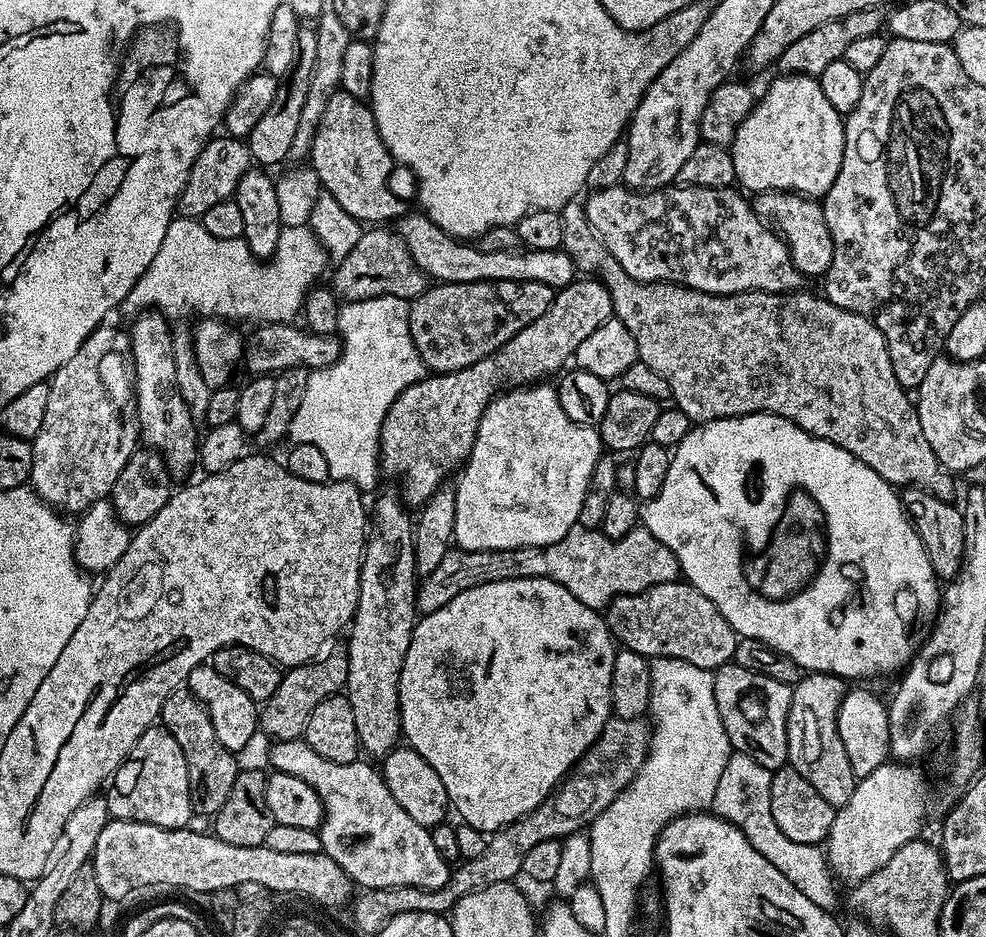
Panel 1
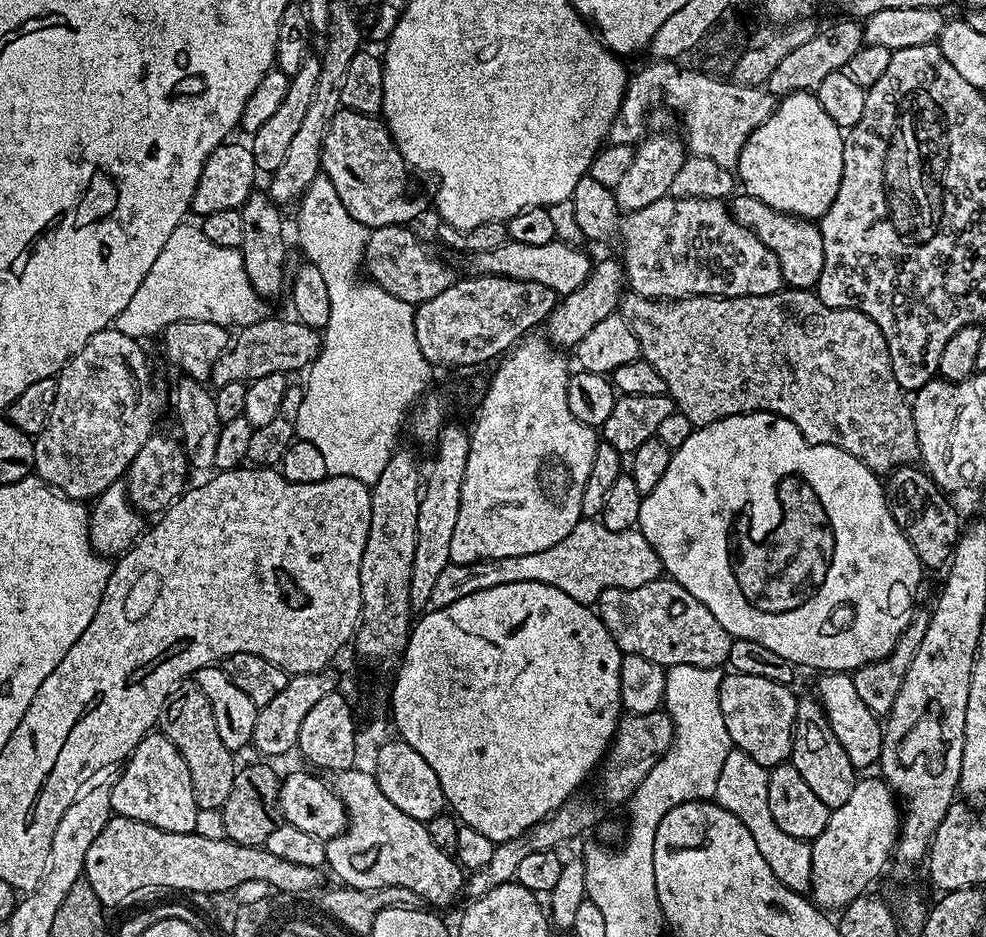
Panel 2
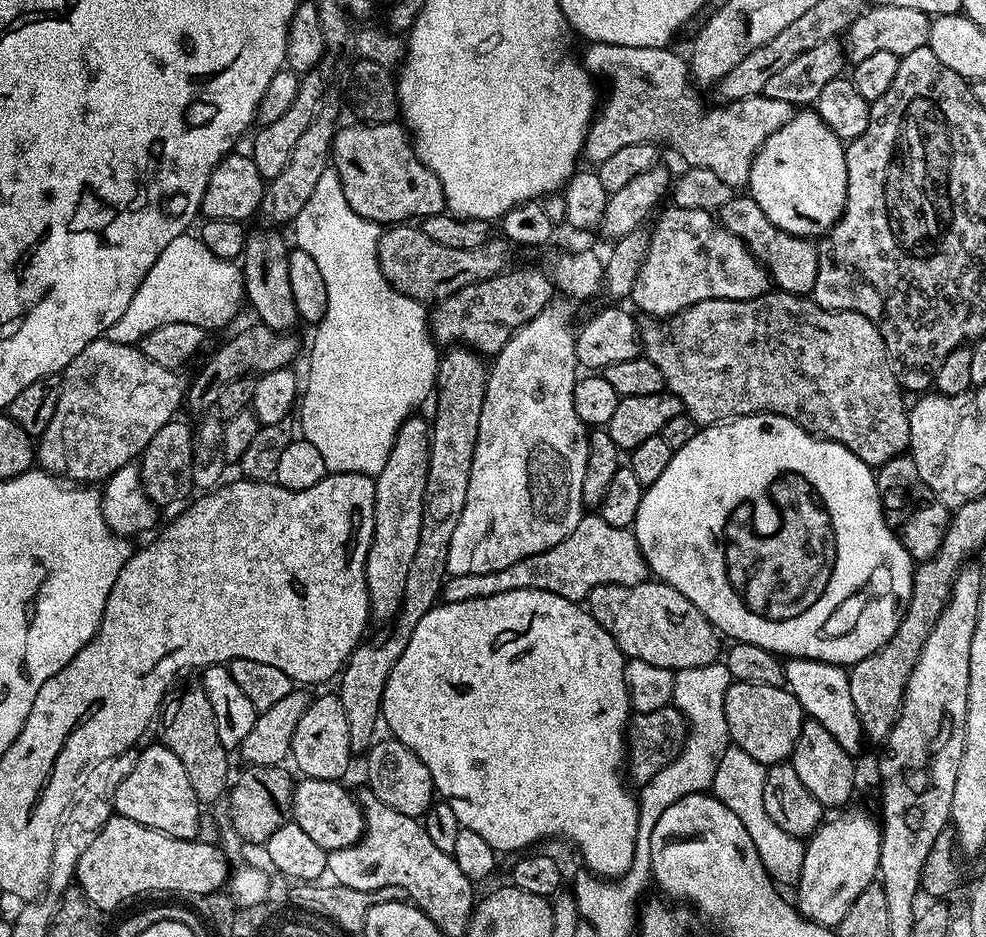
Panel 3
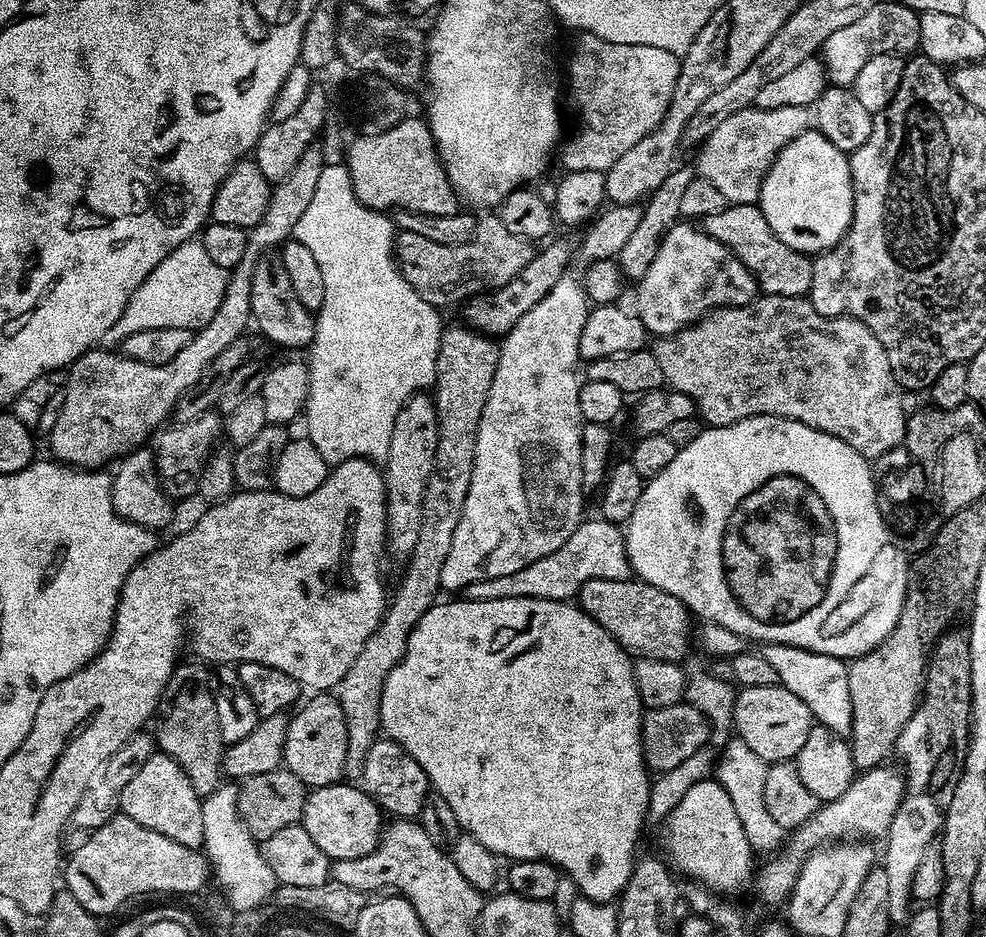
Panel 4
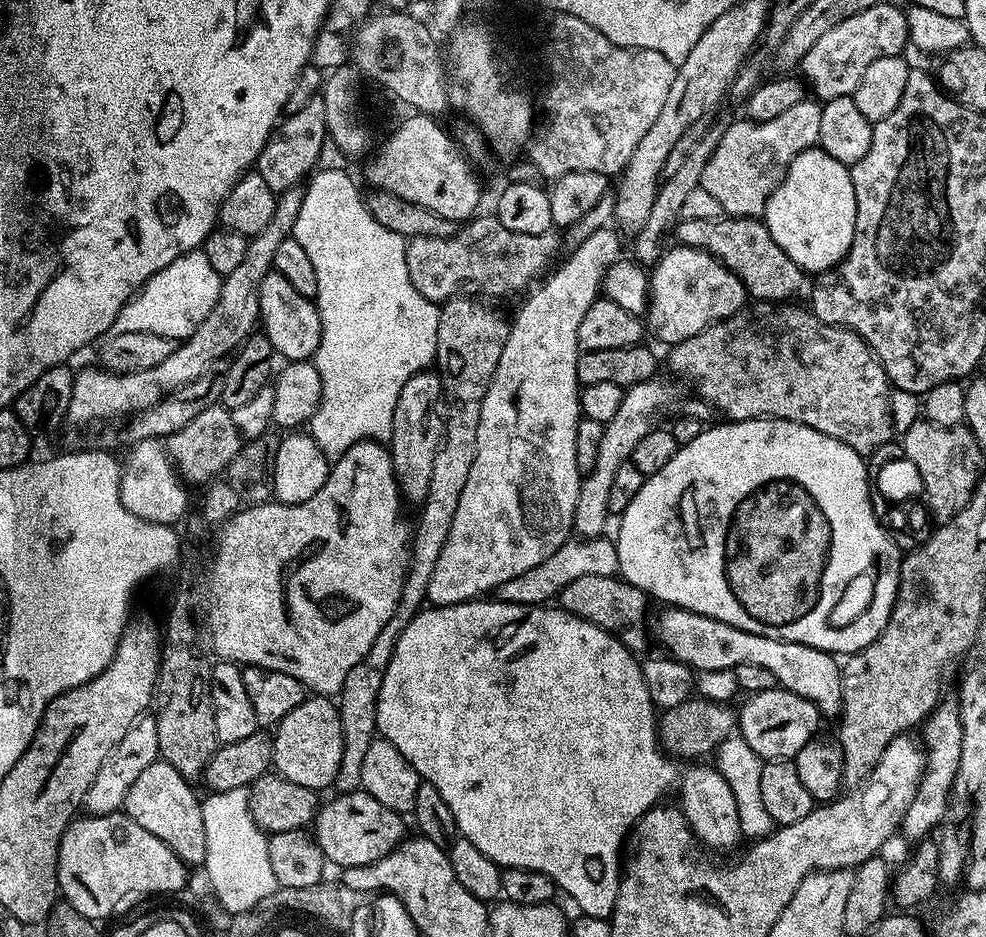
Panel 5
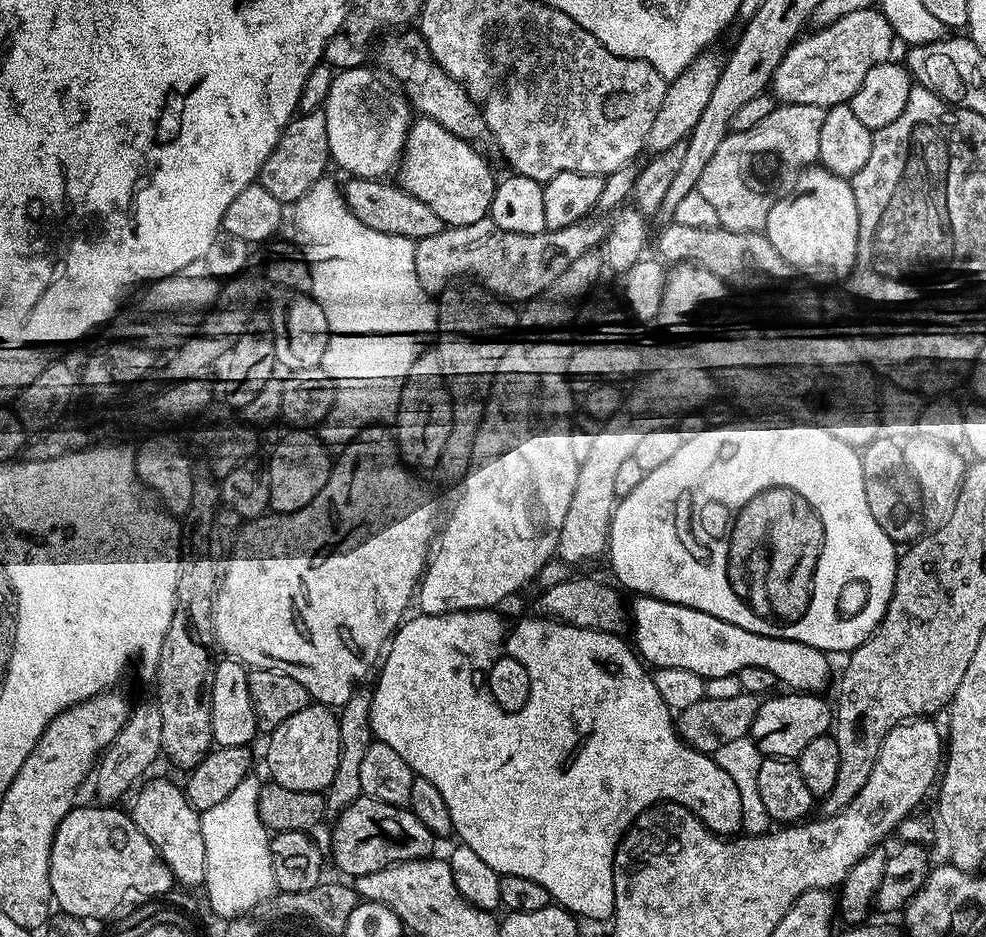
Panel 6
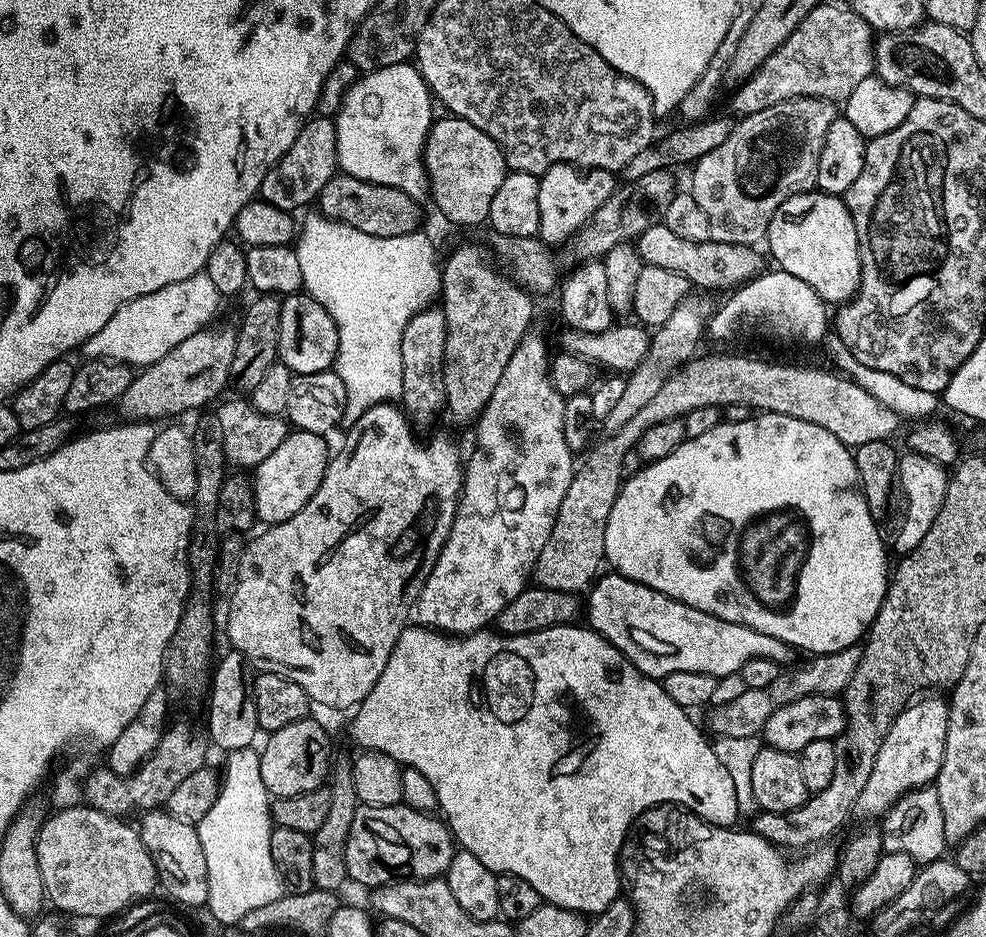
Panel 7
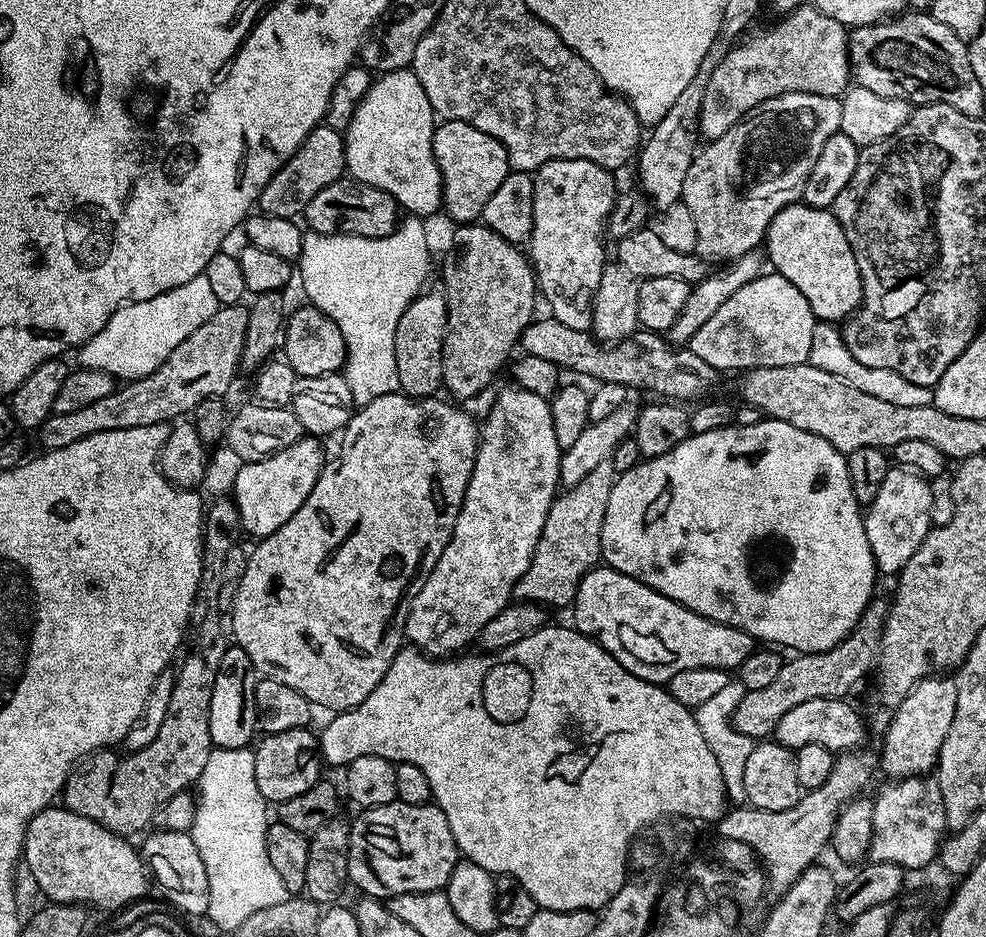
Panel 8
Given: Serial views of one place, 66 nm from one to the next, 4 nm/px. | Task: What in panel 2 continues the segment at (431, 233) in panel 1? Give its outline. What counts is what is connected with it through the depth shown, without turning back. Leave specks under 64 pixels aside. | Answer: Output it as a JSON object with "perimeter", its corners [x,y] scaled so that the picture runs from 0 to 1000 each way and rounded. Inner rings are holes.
{"perimeter":[[[515,256],[505,267],[478,274],[478,289],[489,295],[512,295],[529,301],[542,301],[546,305],[558,305],[565,317],[582,314],[590,301],[600,290],[601,274],[591,269],[591,264],[582,260],[571,260],[569,256],[559,256],[550,263],[537,263],[530,258]]]}

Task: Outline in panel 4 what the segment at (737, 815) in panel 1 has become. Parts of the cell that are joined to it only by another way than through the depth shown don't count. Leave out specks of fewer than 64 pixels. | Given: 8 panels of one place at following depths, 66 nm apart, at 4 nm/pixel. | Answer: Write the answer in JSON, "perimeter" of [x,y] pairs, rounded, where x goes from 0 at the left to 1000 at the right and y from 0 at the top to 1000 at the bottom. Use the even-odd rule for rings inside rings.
{"perimeter":[[[748,788],[739,789],[738,793],[733,795],[732,806],[724,816],[724,831],[732,839],[732,843],[736,843],[736,847],[740,847],[740,856],[744,856],[744,864],[753,876],[753,886],[757,886],[757,895],[761,898],[764,910],[767,911],[786,910],[797,896],[797,885],[789,882],[781,864],[777,864],[777,851],[774,845],[777,844],[779,816],[778,811],[769,809],[769,805],[765,805],[765,800],[761,800],[761,796],[757,796],[757,792]]]}

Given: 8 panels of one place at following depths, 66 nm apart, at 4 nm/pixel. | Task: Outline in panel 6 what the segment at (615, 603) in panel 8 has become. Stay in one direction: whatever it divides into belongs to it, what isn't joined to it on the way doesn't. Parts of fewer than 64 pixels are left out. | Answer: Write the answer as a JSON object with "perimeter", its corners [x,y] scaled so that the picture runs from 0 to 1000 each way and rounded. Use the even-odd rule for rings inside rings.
{"perimeter":[[[646,635],[642,640],[645,641],[639,645],[640,682],[649,703],[662,714],[685,711],[691,715],[704,715],[704,719],[713,721],[717,727],[720,724],[744,721],[747,717],[757,715],[757,711],[773,711],[781,715],[781,719],[785,719],[794,733],[796,730],[796,735],[825,741],[837,737],[835,734],[840,730],[840,720],[843,719],[844,713],[840,710],[841,701],[826,689],[817,689],[808,683],[765,677],[765,672],[753,672],[753,668],[744,668],[732,660],[724,660],[724,655],[716,655],[712,651],[704,651],[700,647],[675,642],[662,636]]]}

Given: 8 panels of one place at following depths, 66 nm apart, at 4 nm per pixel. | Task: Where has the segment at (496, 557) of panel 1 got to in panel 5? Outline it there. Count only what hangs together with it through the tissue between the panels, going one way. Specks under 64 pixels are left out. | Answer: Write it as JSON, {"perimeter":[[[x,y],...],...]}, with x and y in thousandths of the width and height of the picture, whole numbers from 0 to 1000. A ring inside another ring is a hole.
{"perimeter":[[[577,574],[558,596],[546,600],[542,608],[533,608],[533,613],[525,613],[525,617],[517,617],[505,629],[506,639],[513,645],[550,645],[563,641],[569,630],[578,625],[582,617],[590,617],[594,613],[611,613],[625,615],[628,612],[627,587],[624,580],[617,574]]]}

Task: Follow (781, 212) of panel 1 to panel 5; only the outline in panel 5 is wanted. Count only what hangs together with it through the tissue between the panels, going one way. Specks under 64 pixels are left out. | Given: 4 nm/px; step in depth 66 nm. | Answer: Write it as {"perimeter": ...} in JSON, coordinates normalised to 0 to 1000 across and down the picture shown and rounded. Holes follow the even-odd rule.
{"perimeter":[[[748,231],[717,235],[690,235],[684,244],[690,260],[710,265],[733,280],[754,301],[760,317],[767,322],[799,322],[815,303],[817,291],[785,258],[778,238],[771,233]]]}

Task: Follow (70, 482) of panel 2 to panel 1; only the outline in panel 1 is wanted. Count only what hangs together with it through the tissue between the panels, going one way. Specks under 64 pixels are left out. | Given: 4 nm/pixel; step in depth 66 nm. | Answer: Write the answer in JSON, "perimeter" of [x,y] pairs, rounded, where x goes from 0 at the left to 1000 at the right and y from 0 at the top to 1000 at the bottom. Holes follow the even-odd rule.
{"perimeter":[[[102,348],[95,351],[83,365],[79,378],[71,382],[48,407],[51,426],[43,459],[30,472],[32,475],[32,511],[30,520],[62,549],[80,549],[91,539],[106,533],[113,526],[124,497],[132,493],[132,485],[140,477],[142,454],[138,446],[138,415],[132,392],[134,365],[129,353]]]}

